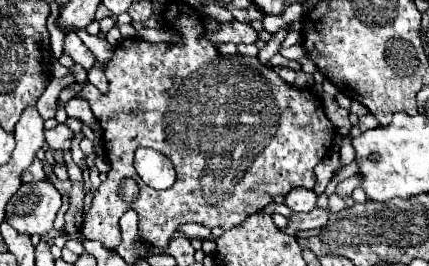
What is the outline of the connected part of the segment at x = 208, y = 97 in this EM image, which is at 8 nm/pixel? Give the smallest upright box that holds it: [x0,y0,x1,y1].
[80,16,336,250]

